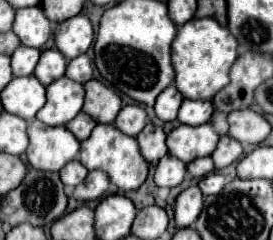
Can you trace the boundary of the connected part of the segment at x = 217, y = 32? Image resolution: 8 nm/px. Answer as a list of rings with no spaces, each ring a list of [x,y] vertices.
[[[213,17],[191,19],[179,27],[177,37],[171,45],[171,61],[177,71],[175,87],[187,99],[211,99],[217,91],[229,85],[229,69],[237,61],[237,39],[223,29]]]

